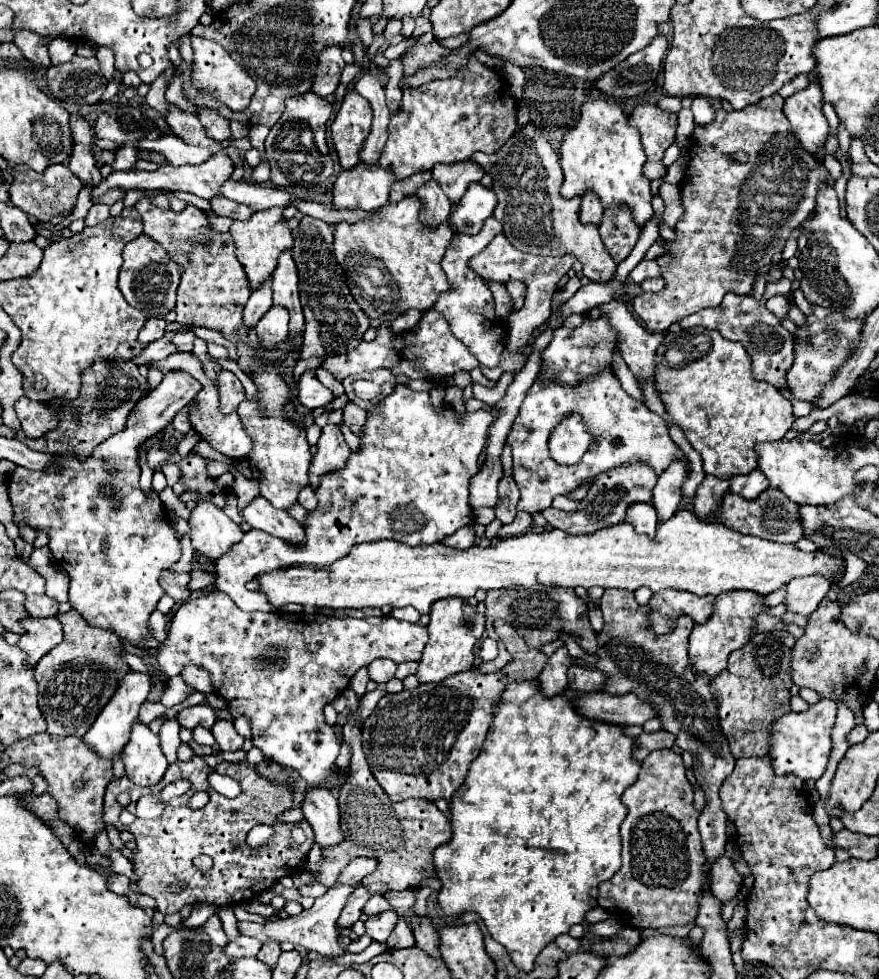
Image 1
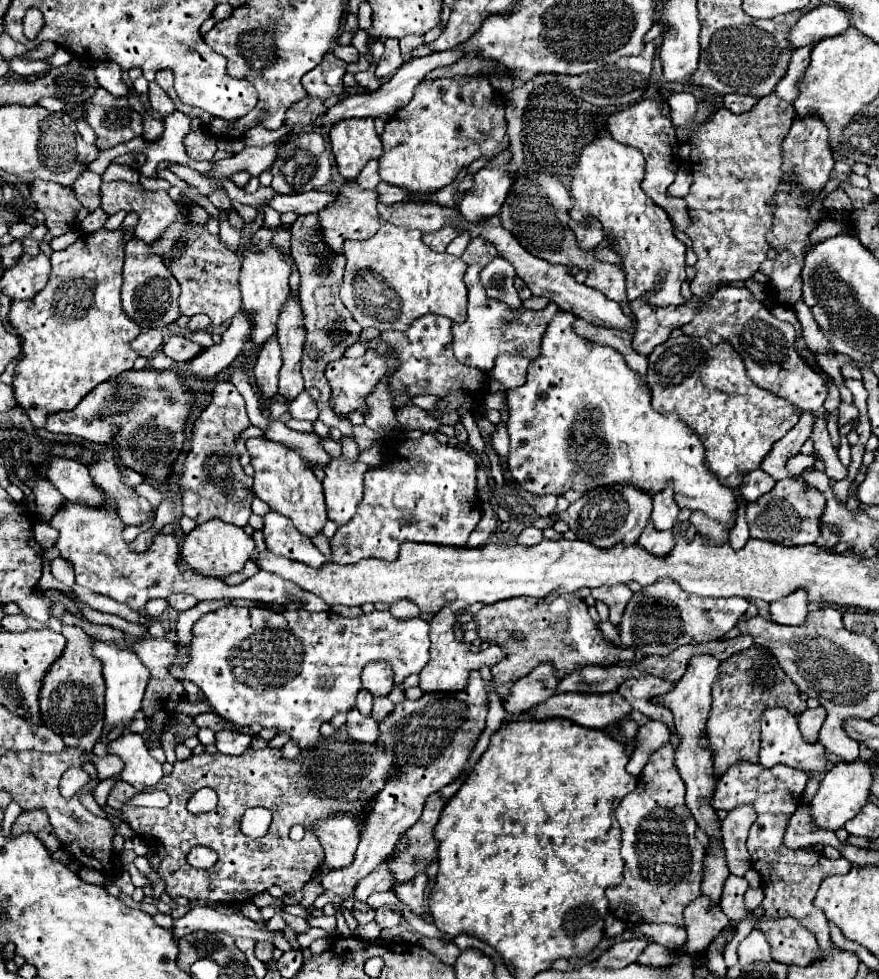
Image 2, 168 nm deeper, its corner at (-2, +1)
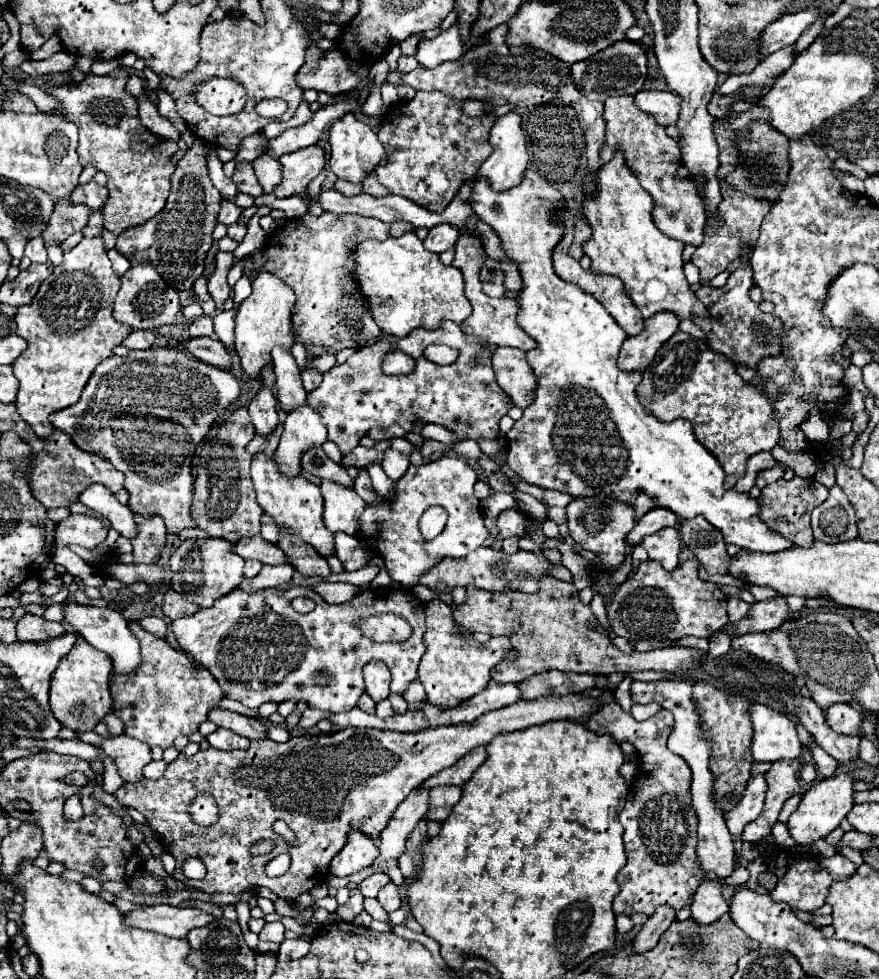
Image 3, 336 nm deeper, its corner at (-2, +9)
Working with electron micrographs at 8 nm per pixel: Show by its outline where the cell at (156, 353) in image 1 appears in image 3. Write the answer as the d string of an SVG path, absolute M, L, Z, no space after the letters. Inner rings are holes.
M190 337L186 341L180 341L180 345L194 355L196 359L228 369L230 367L230 355L226 351L226 347L222 345L222 341L214 341L210 337Z

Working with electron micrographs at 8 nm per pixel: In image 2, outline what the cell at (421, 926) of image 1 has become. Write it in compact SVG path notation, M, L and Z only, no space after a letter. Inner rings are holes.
M418 871L416 877L408 883L402 883L402 887L394 887L394 893L398 895L400 901L412 907L416 915L424 915L424 891L428 885L428 877L424 871Z

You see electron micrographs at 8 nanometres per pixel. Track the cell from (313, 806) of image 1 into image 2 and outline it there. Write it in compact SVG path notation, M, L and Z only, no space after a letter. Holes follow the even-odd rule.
M330 815L316 823L314 833L320 837L320 843L324 847L324 863L328 869L344 869L352 865L360 829L350 815Z

